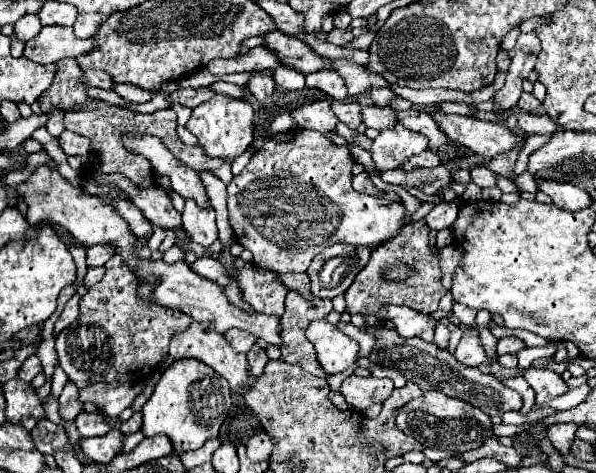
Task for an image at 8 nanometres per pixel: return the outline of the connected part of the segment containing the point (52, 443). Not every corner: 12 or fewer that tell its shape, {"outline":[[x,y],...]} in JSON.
{"outline":[[49,419],[37,421],[31,431],[41,453],[57,449],[73,453],[65,429]]}

